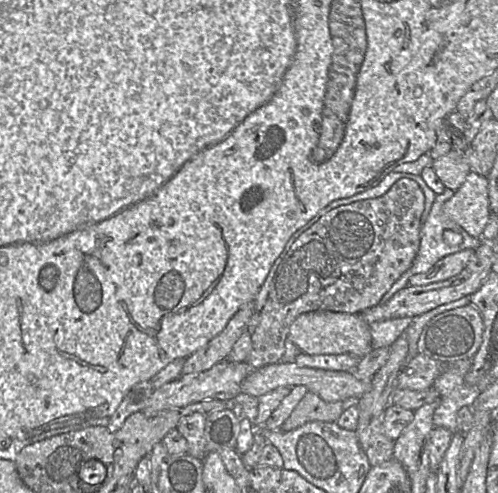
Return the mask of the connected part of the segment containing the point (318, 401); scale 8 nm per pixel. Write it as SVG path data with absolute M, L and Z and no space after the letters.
M308 391L280 430L291 431L312 421L336 422L344 409L344 402L328 402L318 394Z

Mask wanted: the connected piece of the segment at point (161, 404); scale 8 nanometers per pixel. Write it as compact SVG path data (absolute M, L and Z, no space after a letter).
M226 359L206 371L180 376L178 379L155 389L142 412L148 417L154 417L162 411L203 400L233 399L241 393L241 383L252 371L253 368L246 361L232 362Z

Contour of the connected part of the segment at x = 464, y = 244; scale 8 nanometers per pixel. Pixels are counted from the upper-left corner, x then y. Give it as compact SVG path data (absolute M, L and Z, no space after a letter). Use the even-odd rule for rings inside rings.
M445 189L445 191L436 196L431 210L426 218L426 220L422 223L421 231L420 231L420 245L417 255L413 261L411 267L401 275L401 277L392 285L390 290L383 296L380 303L385 303L390 300L393 295L398 292L399 290L408 286L408 280L411 276L425 273L430 270L440 259L461 252L466 249L475 250L478 248L482 243L481 238L474 238L467 234L465 230L459 226L458 224L450 221L442 214L442 206L443 204L449 200L454 194L454 191L451 189ZM445 231L452 231L454 233L459 233L462 235L461 244L459 245L449 245L443 238L443 234Z

